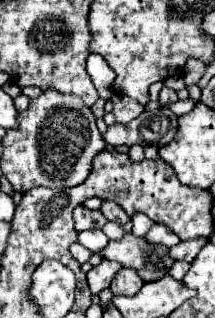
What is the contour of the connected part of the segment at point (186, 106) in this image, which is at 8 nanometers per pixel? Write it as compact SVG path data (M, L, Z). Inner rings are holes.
M188 98L187 100L177 100L173 104L165 107L171 109L177 116L180 116L192 111L197 103L198 102L194 101L193 99Z

